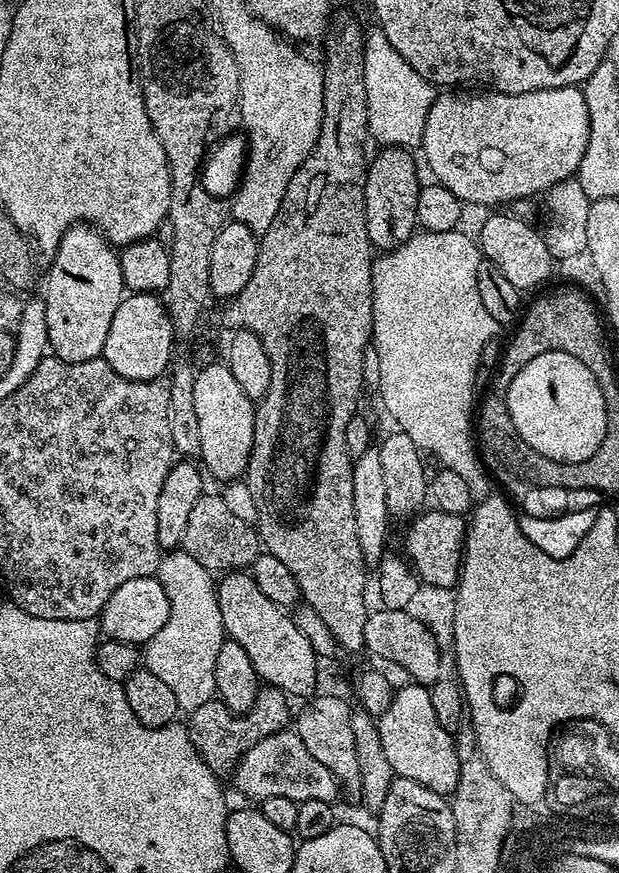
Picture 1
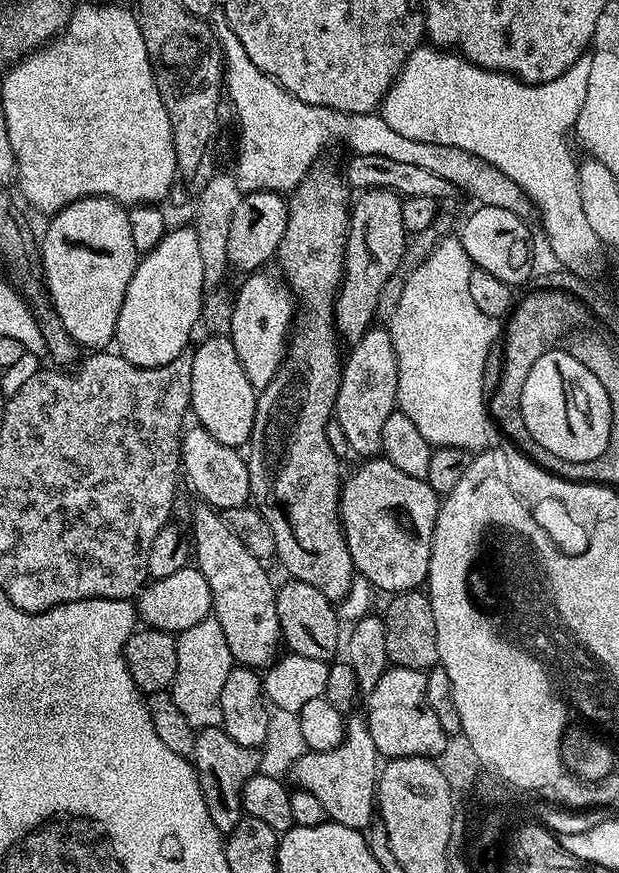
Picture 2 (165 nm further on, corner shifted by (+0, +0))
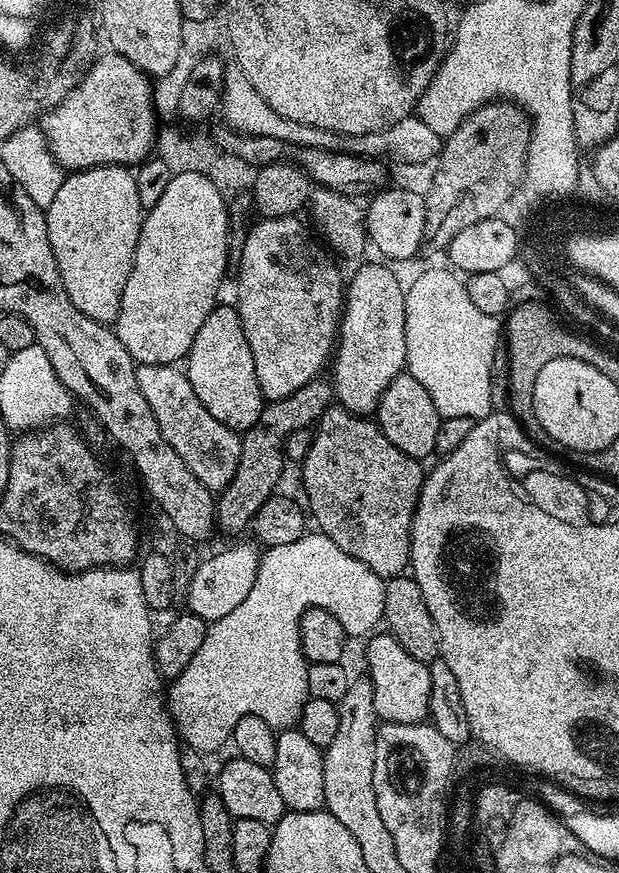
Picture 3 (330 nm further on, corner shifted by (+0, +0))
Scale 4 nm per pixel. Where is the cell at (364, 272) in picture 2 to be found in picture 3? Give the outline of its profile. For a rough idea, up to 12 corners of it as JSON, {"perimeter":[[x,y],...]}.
{"perimeter":[[324,378],[265,403],[240,436],[216,528],[240,532],[279,489],[290,434],[333,404]]}

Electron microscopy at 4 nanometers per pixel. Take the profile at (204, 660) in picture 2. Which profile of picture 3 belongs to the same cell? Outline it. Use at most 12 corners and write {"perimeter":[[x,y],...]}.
{"perimeter":[[319,530],[264,548],[242,606],[167,685],[201,754],[238,718],[293,727],[300,620],[383,621],[385,577]]}

